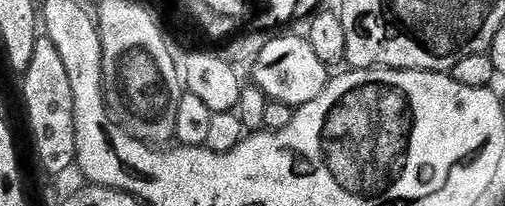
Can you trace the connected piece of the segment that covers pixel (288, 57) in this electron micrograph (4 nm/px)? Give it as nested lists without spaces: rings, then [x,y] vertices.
[[[307,36],[276,37],[261,47],[260,54],[252,65],[252,77],[256,80],[255,88],[269,102],[299,107],[322,95],[330,80],[330,69],[322,63],[322,59],[318,59],[318,54],[308,42]]]

